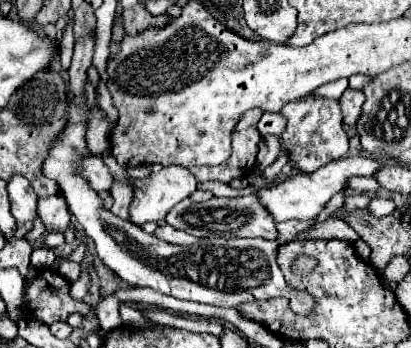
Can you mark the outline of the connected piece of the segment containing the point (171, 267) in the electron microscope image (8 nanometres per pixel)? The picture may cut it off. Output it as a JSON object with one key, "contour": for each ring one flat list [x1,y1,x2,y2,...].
{"contour":[[96,33,84,35,74,45,74,57,72,67,68,69,70,75,70,103,66,107,64,115,64,129,56,135,52,141,52,147,48,151,48,157,44,159,42,173,48,179,54,179,60,187,60,193,64,195,70,213,74,213,76,221,82,225,86,235,94,241,98,257,108,265,122,281,126,281,132,287,150,287,164,295,172,295,176,299,188,299,198,303,208,303,216,307,238,307,240,303,254,301,254,299,272,299,278,295,288,297,290,307,300,315,306,315,314,301,308,295,290,291,284,283,282,271,276,265,276,253,278,253,278,241,266,241,266,239,202,239,196,245,170,245,154,235,148,235,140,227,132,225,126,219,116,217,112,211,104,209,104,201,98,197,98,193,84,181,80,175,80,163,90,157,88,143,86,143,86,129,88,129,88,107,84,89,88,83,86,71,92,67,92,55,96,45]]}

